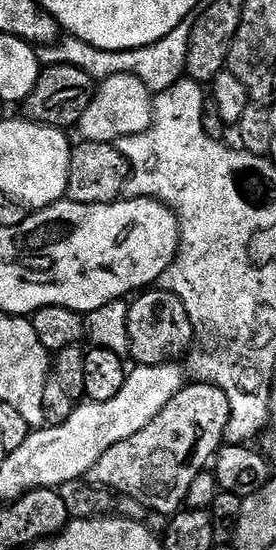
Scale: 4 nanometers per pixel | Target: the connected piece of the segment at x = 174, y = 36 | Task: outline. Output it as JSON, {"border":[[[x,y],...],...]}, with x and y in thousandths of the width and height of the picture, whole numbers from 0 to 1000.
{"border":[[[652,47],[623,60],[609,60],[609,67],[489,93],[366,93],[319,82],[297,71],[225,67],[207,78],[185,78],[178,85],[134,87],[138,111],[167,122],[196,122],[214,115],[261,118],[275,125],[304,125],[304,133],[319,133],[348,147],[435,133],[464,133],[500,140],[547,169],[569,169],[609,162],[641,144],[674,136],[685,65],[685,55],[670,47]]]}

